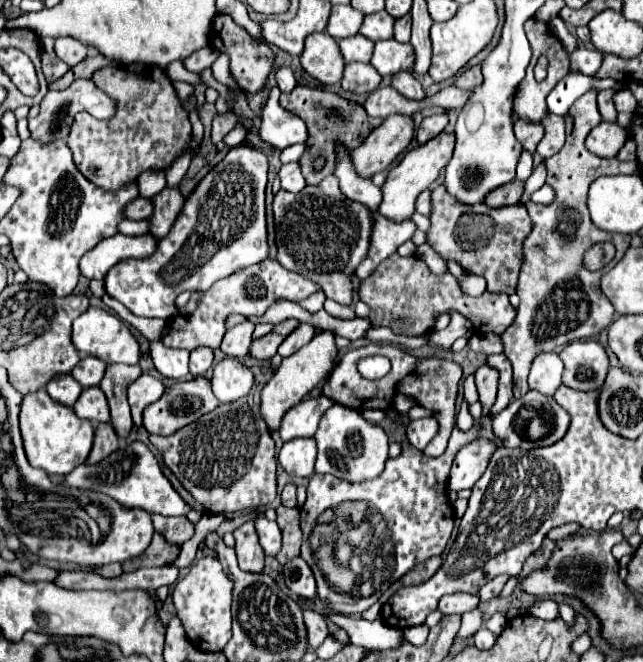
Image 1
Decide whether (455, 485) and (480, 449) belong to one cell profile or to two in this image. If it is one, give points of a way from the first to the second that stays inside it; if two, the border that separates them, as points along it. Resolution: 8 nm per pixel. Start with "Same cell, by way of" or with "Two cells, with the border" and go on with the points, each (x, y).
Same cell, by way of (455, 483)

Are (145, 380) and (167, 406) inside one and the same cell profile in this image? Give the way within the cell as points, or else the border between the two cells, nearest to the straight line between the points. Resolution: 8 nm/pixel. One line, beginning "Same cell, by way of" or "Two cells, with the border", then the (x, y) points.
Two cells, with the border (143, 425), (144, 409), (162, 398), (162, 395), (166, 392), (167, 385)

